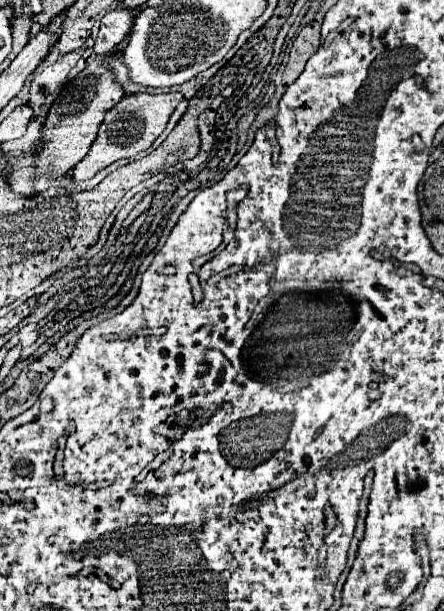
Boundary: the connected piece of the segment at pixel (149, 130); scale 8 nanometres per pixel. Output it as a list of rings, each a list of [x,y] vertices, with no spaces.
[[[138,93],[138,95],[124,97],[118,105],[114,105],[106,113],[90,151],[72,169],[72,179],[74,181],[88,181],[98,171],[108,167],[110,163],[114,163],[118,159],[134,157],[142,151],[146,151],[154,143],[154,139],[164,131],[168,117],[172,115],[172,111],[180,103],[180,99],[182,99],[182,93]]]

